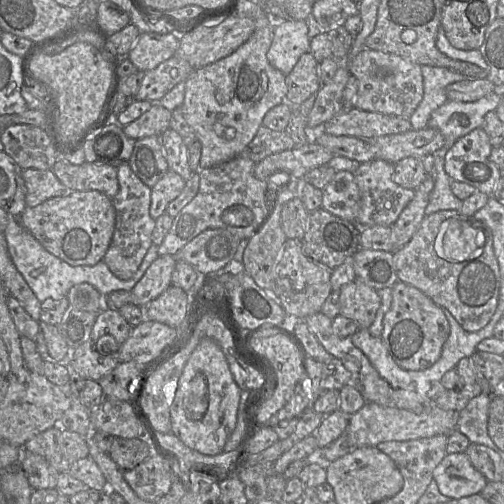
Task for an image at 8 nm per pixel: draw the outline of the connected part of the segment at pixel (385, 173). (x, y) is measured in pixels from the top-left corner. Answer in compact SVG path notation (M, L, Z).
M380 159L360 163L353 172L359 189L360 209L356 223L360 228L371 226L391 227L400 213L414 197L414 190L403 188L392 180L394 164Z

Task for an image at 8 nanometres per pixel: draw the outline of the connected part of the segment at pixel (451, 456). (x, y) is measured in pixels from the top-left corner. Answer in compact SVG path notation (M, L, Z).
M466 452L447 453L433 478L440 492L452 499L481 494L488 480L471 463Z

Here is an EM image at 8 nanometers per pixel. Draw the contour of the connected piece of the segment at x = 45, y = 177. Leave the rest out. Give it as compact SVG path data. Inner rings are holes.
M22 169L21 177L26 187L27 207L35 207L50 198L74 191L63 185L51 169Z

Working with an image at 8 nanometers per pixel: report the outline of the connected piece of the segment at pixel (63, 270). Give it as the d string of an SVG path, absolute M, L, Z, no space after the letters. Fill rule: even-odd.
M10 216L3 233L12 263L41 303L46 299L59 300L65 298L70 288L80 283L91 284L103 296L107 296L110 292L116 290L131 291L135 284L142 278L151 263L159 256L159 245L152 244L134 276L129 280L120 280L110 271L102 260L93 266L71 266L54 256L19 223L19 218Z

